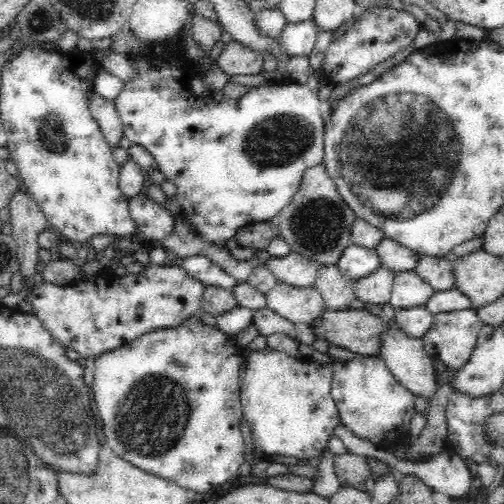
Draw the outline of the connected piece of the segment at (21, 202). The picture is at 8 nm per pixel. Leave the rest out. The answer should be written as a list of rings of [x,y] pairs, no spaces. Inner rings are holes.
[[[18,191],[10,206],[10,223],[12,223],[11,237],[17,244],[17,258],[19,270],[26,276],[37,277],[35,271],[38,264],[40,245],[37,236],[43,230],[50,228],[40,206],[30,198],[28,193]]]

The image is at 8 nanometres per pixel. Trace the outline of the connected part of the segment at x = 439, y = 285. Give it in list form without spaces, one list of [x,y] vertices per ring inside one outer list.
[[[419,255],[414,271],[435,292],[446,291],[455,288],[453,263],[453,261],[448,260],[446,257]]]

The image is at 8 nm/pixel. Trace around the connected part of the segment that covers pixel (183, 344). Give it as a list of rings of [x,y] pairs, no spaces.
[[[188,319],[176,327],[154,329],[152,332],[136,337],[130,344],[103,352],[95,359],[94,381],[91,386],[98,416],[102,420],[102,428],[104,428],[105,445],[108,445],[116,455],[130,461],[136,467],[174,481],[180,487],[188,490],[195,498],[198,492],[212,492],[217,486],[236,477],[238,468],[245,461],[244,438],[242,438],[242,430],[240,430],[243,408],[239,395],[241,390],[238,390],[238,388],[241,388],[241,382],[238,382],[238,372],[240,372],[240,366],[242,366],[242,362],[249,353],[250,348],[238,346],[234,336],[226,336],[226,334],[222,334],[222,330],[216,330],[216,327],[210,327],[200,320],[192,319]]]

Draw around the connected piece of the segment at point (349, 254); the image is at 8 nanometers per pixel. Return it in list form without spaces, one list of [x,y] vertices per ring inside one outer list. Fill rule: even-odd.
[[[350,244],[341,252],[336,265],[350,280],[358,281],[380,268],[381,260],[375,249]]]

